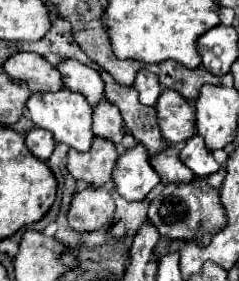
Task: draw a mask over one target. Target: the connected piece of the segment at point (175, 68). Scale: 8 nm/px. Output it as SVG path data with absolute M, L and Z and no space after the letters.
M173 60L161 62L157 66L157 74L159 74L161 86L177 90L187 100L195 100L203 84L221 84L221 78L209 74L203 66L199 66L199 70L189 70Z

